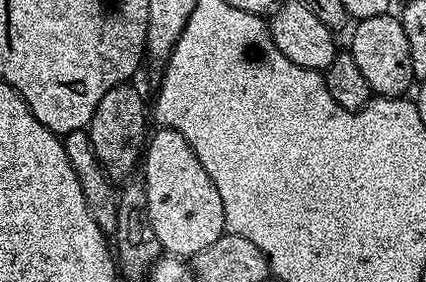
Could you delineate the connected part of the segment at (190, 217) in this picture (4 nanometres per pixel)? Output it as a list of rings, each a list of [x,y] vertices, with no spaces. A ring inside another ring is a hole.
[[[158,131],[151,134],[142,158],[142,184],[148,200],[149,223],[165,254],[192,259],[226,232],[222,195],[218,195],[218,187],[214,187],[210,175],[206,175],[206,167],[198,163],[190,143],[186,143],[180,133]]]

